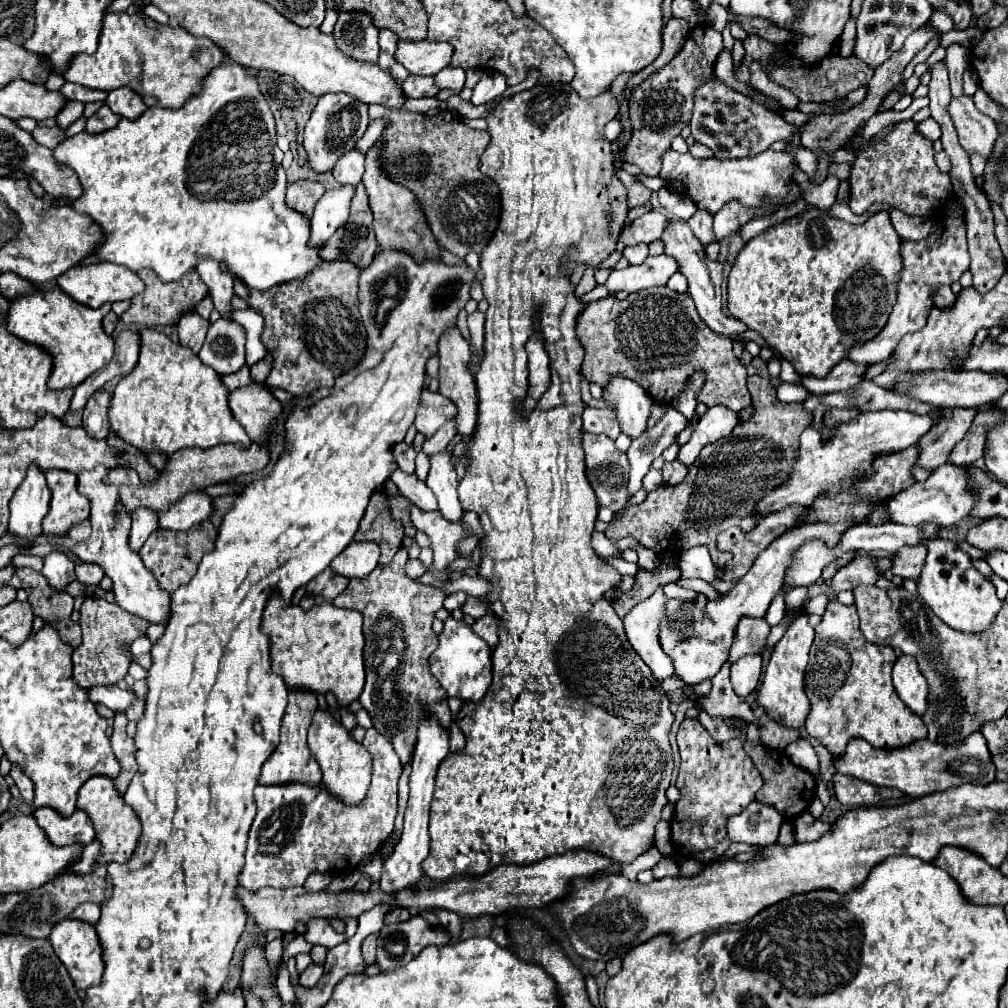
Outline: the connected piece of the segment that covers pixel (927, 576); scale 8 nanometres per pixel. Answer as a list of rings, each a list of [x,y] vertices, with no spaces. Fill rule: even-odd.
[[[929,540],[927,560],[917,578],[917,594],[927,606],[951,628],[961,632],[983,632],[1001,610],[1001,600],[995,594],[995,586],[973,566],[971,556],[961,552],[951,540]]]

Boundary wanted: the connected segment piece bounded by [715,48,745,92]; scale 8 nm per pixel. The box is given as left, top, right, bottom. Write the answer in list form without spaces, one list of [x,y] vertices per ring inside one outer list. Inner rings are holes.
[[[723,48],[721,56],[717,58],[717,64],[715,64],[715,76],[719,76],[727,86],[731,86],[733,90],[739,90],[743,92],[743,84],[737,84],[737,80],[733,80],[733,56],[727,48]]]

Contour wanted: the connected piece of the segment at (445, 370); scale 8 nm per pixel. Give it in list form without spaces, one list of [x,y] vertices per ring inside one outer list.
[[[457,326],[447,328],[445,336],[441,336],[441,340],[437,342],[439,348],[439,392],[443,396],[447,396],[449,400],[455,402],[457,406],[457,432],[463,436],[473,436],[475,428],[477,428],[477,408],[479,408],[479,398],[477,398],[477,384],[475,384],[475,376],[469,368],[469,360],[471,360],[471,350],[467,340],[463,338],[461,330]]]

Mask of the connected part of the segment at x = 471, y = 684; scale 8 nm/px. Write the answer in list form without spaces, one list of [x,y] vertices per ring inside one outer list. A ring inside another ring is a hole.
[[[445,620],[445,628],[439,634],[439,648],[429,658],[431,674],[445,688],[447,696],[461,698],[463,702],[481,702],[487,694],[493,678],[491,664],[491,648],[473,632],[473,628],[463,620]]]

